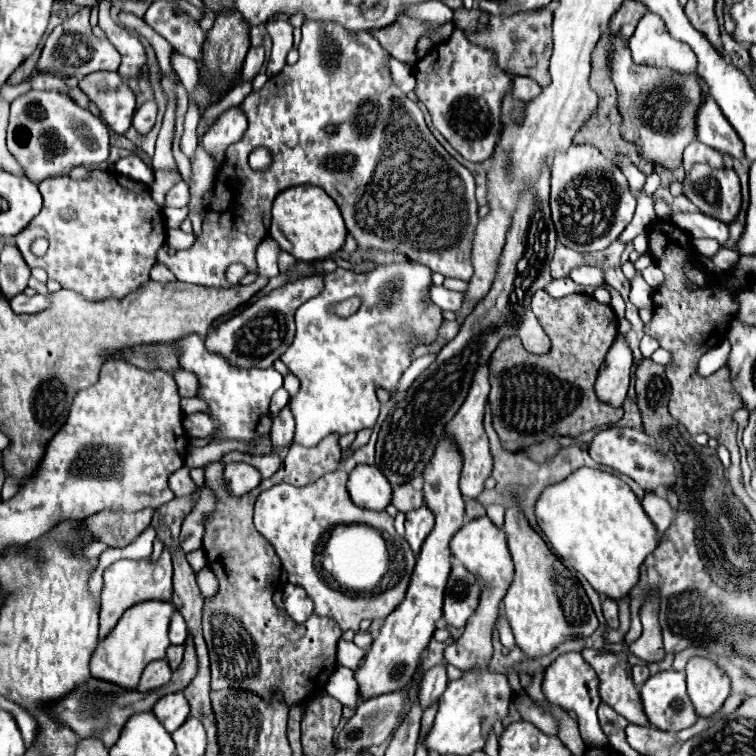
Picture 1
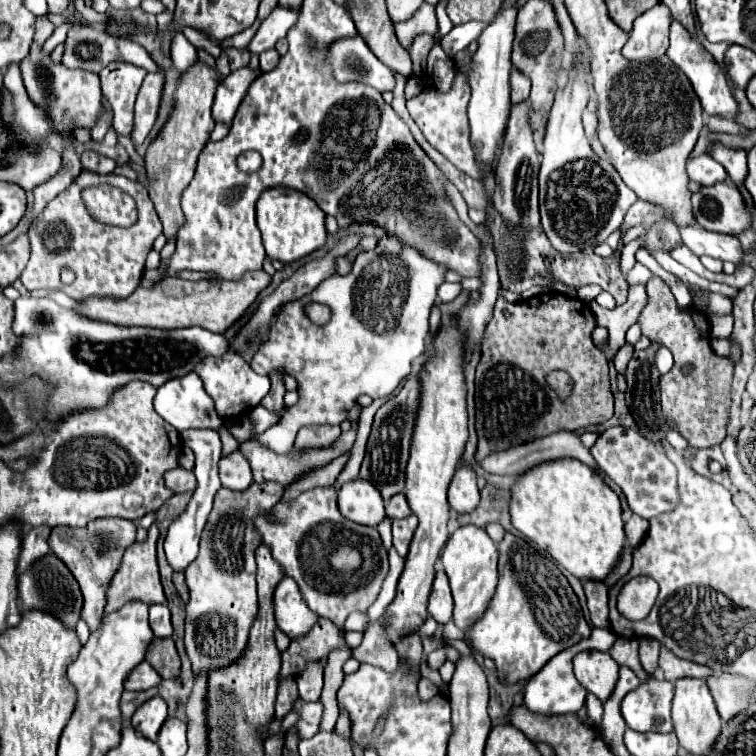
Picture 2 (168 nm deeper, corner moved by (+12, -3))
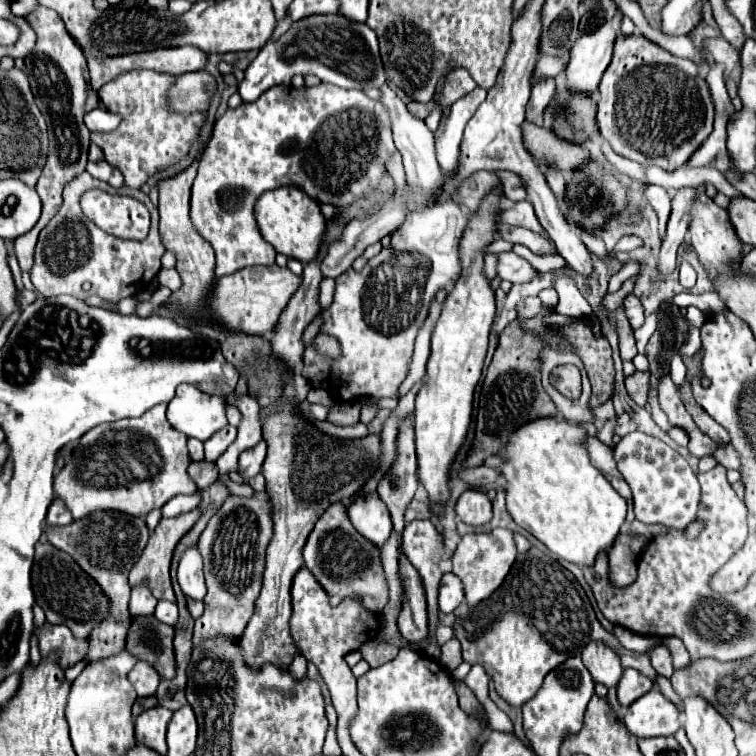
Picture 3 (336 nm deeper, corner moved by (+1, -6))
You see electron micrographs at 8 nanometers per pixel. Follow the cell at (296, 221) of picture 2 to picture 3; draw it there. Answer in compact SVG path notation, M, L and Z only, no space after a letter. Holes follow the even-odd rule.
M281 187L263 193L259 203L255 203L255 221L263 239L271 243L277 253L299 259L301 263L309 263L317 255L325 229L325 217L317 201L307 197L307 193L303 193L299 187Z

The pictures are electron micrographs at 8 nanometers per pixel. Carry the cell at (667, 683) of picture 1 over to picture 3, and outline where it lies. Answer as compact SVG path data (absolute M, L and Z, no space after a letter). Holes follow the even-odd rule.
M655 687L627 707L623 723L637 739L673 735L681 727L679 709Z

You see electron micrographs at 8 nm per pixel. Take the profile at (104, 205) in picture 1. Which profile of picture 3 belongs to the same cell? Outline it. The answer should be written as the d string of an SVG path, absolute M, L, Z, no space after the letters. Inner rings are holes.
M83 171L79 177L71 179L65 185L63 191L63 207L59 213L47 223L47 227L39 233L37 249L35 249L35 263L31 269L31 283L43 297L55 297L55 295L75 295L81 299L87 299L89 295L99 295L107 301L119 303L121 299L129 295L143 293L155 279L155 275L161 269L161 257L165 253L165 247L161 245L161 237L157 231L159 225L159 213L157 207L149 201L149 196L140 189L131 189L126 185L120 191L109 187L103 181L93 179L87 171ZM87 189L103 189L110 194L120 194L134 197L143 202L151 217L153 217L153 231L149 231L147 239L143 241L127 241L117 239L95 227L91 219L87 219L79 207L79 199ZM83 283L91 283L91 291L83 291Z

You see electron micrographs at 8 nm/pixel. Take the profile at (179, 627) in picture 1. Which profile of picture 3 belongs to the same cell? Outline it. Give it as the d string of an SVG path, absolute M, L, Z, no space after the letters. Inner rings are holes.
M159 601L155 607L155 617L167 625L177 623L177 605L171 601Z

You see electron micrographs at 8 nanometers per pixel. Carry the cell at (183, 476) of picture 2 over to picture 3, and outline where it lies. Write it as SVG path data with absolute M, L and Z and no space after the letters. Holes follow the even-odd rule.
M205 459L193 461L189 465L189 475L197 483L199 489L207 489L211 483L217 481L217 467L215 467L215 463L209 463Z

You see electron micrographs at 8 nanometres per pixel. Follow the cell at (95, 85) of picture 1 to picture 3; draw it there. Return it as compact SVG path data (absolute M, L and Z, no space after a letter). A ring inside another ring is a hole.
M37 5L35 11L25 15L27 23L35 27L37 33L37 43L35 51L31 51L25 57L25 73L31 83L31 91L35 95L35 103L39 111L43 113L47 127L49 127L49 155L47 155L47 165L37 181L39 197L43 201L43 213L37 225L27 231L25 235L15 239L15 257L19 261L21 271L31 271L33 267L33 255L35 255L35 245L37 245L37 235L39 231L49 223L49 219L59 211L59 205L63 203L61 193L67 181L77 177L79 173L85 171L87 165L87 151L89 151L89 131L83 123L83 113L85 113L85 103L87 103L87 91L89 91L89 77L87 77L87 59L79 45L69 37L61 17L47 9Z

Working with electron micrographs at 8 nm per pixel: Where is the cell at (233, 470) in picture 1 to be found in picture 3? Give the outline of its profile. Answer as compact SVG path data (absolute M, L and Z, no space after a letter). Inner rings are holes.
M259 441L255 447L251 447L239 455L239 473L245 481L249 481L257 473L261 473L261 467L265 461L265 451L267 451L267 443Z

